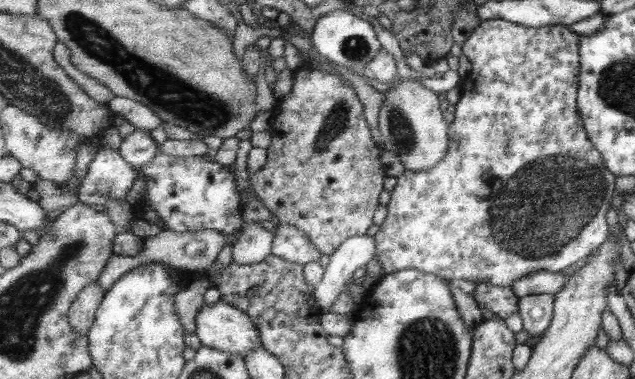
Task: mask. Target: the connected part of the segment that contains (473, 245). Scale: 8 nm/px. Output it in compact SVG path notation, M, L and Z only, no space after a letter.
M491 19L480 21L474 31L461 46L461 54L470 61L470 71L461 81L460 96L454 105L454 118L450 122L448 138L449 151L440 163L421 171L404 169L391 190L384 220L379 224L378 232L373 236L375 256L382 265L380 275L364 275L361 286L368 292L384 275L414 269L430 273L442 279L462 279L465 281L486 281L494 286L510 288L513 280L520 279L534 271L560 272L562 268L578 262L592 254L601 246L602 240L609 236L610 229L604 220L606 209L612 200L612 173L605 167L601 154L594 149L588 133L583 127L580 113L577 111L578 76L580 59L578 56L579 36L572 34L566 26L542 26L526 28L514 25L510 21Z

